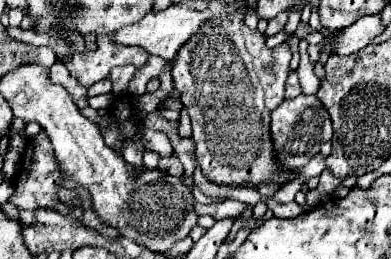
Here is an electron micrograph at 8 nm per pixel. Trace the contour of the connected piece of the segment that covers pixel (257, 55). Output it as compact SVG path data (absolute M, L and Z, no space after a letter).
M231 16L231 20L211 20L211 24L203 24L199 36L191 36L183 50L179 50L171 74L175 88L181 94L181 102L189 110L193 140L197 146L197 162L209 182L233 188L259 188L261 184L283 186L285 182L297 178L293 176L293 170L279 164L269 128L271 112L285 98L285 82L291 72L289 62L289 46L281 44L273 50L267 48L265 36L257 30L249 30L241 16Z

